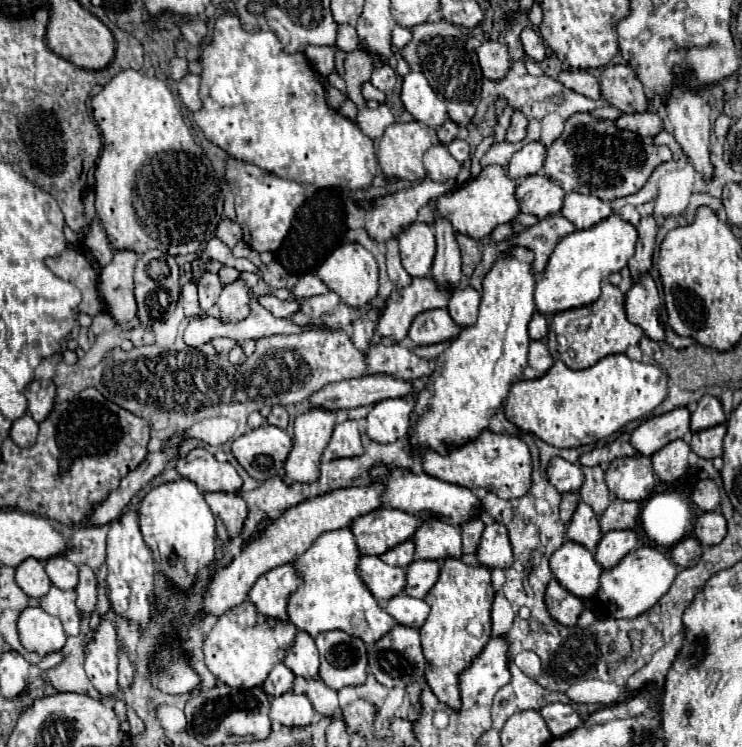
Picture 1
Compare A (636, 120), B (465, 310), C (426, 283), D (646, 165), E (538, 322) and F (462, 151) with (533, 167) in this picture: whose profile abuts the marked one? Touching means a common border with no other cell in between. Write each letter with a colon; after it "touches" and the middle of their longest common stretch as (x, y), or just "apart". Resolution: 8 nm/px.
A: apart
B: apart
C: apart
D: touches (544, 160)
E: apart
F: apart

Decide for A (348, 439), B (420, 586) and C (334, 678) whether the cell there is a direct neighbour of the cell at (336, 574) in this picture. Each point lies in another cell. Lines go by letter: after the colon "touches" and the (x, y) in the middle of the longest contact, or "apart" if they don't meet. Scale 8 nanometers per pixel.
A: apart
B: apart
C: touches (346, 633)

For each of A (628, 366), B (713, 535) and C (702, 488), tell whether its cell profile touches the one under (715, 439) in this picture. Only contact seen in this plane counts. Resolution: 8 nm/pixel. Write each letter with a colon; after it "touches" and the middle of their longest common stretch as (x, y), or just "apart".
A: apart
B: apart
C: apart

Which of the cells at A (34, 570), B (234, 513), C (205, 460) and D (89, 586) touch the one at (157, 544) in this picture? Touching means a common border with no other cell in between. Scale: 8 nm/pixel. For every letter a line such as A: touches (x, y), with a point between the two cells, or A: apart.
A: apart
B: touches (209, 506)
C: touches (194, 483)
D: apart

